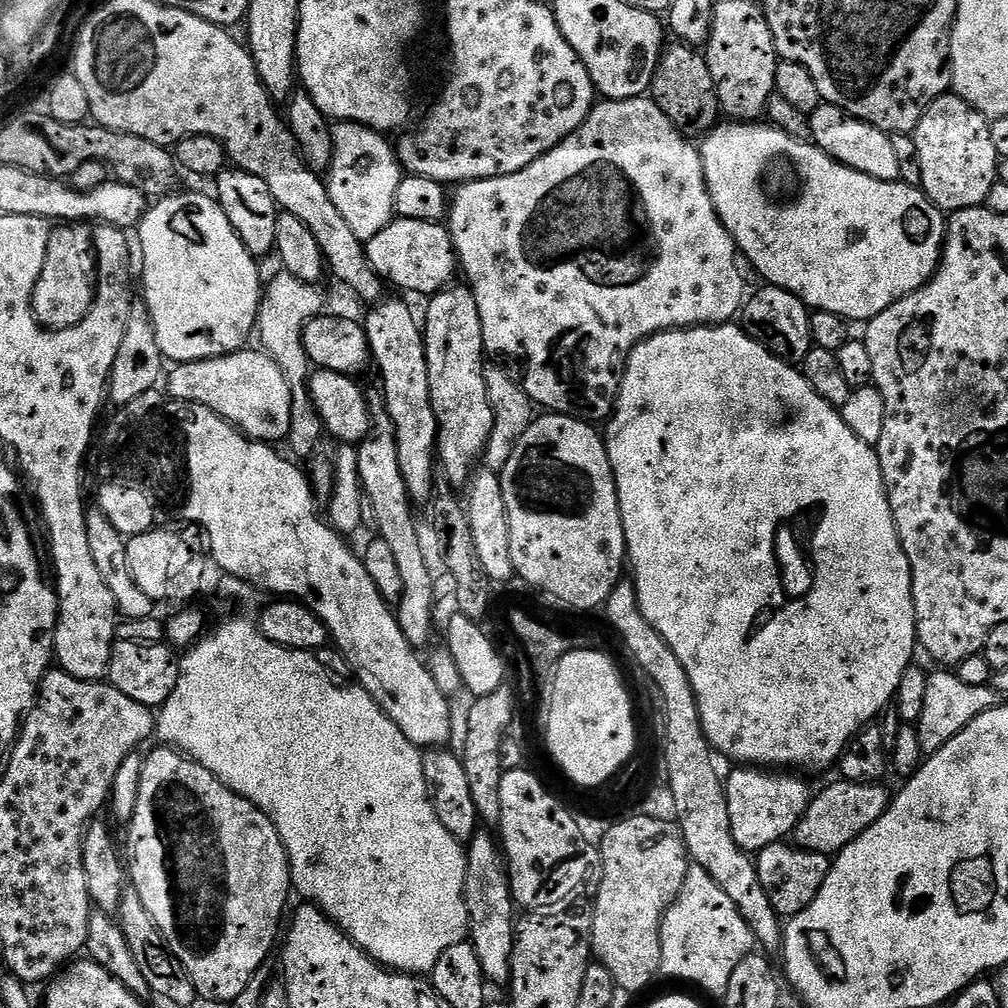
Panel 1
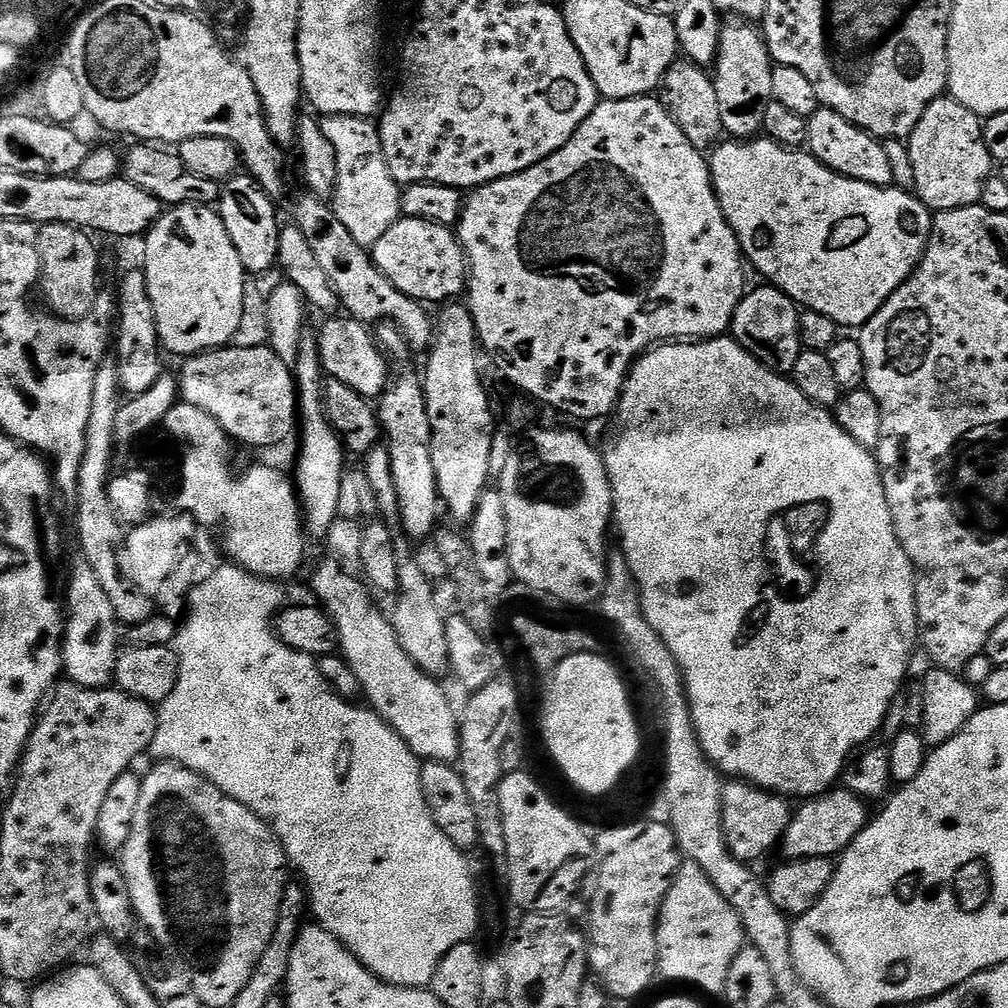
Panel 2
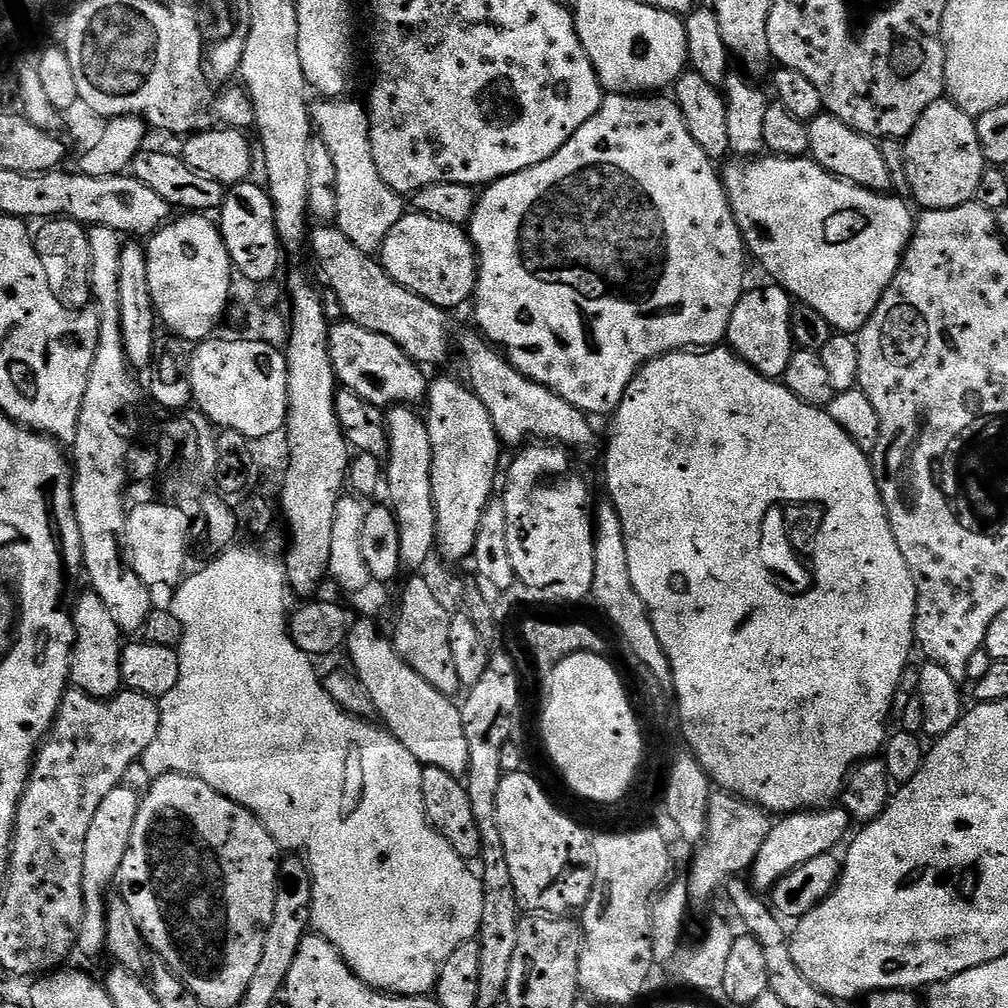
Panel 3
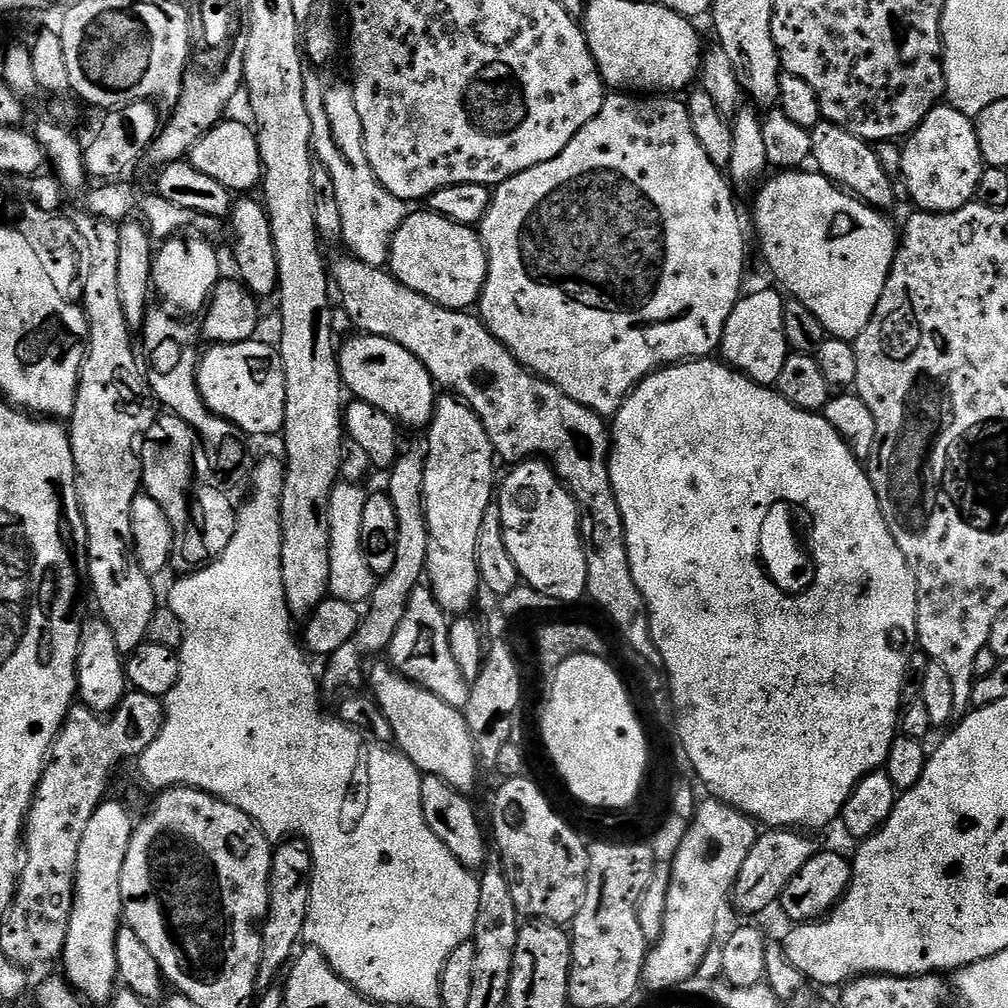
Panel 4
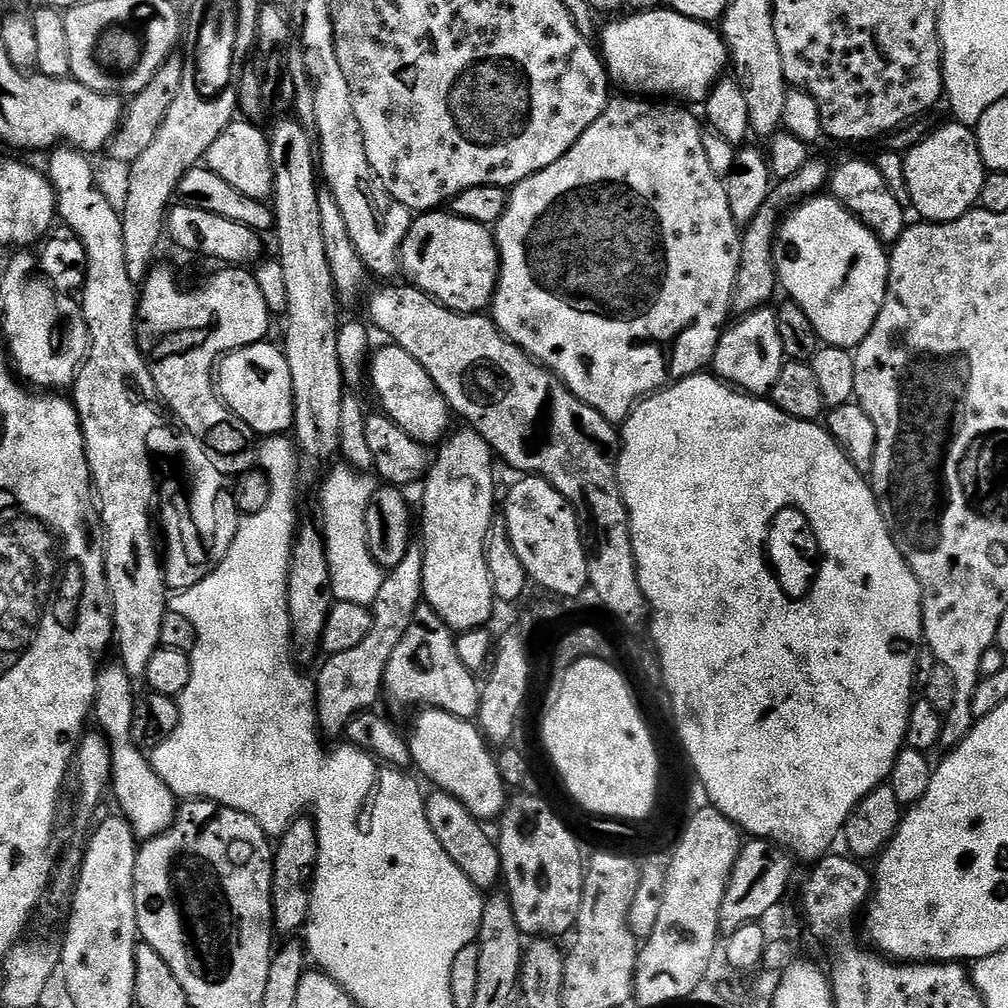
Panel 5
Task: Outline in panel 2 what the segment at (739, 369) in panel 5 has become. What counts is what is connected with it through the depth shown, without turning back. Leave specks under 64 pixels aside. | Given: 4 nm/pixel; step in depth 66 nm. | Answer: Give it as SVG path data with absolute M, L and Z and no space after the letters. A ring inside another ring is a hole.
M763 286L745 291L740 300L738 310L734 310L731 339L736 340L758 362L775 366L781 373L791 373L794 362L798 362L798 354L802 350L800 343L801 309L795 300L791 300L785 292L777 288Z

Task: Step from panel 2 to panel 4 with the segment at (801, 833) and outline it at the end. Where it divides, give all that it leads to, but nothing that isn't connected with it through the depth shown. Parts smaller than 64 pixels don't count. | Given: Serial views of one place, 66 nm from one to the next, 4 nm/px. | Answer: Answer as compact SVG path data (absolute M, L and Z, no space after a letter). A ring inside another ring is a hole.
M786 828L761 831L746 862L742 862L742 870L738 870L730 904L740 912L764 912L771 904L773 907L779 901L782 890L786 890L786 882L790 882L790 878L794 878L794 874L798 874L798 870L816 856L818 845L808 836L811 835Z

